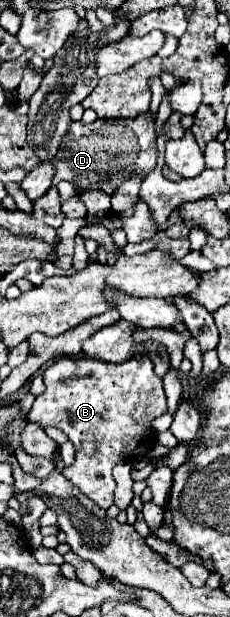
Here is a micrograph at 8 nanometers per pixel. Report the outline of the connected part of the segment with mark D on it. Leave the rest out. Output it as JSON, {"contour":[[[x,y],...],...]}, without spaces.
{"contour":[[[150,113],[138,115],[135,119],[96,119],[90,125],[82,121],[72,121],[66,139],[54,159],[56,173],[54,185],[60,181],[70,181],[76,187],[88,189],[102,181],[112,181],[114,185],[124,183],[130,175],[142,175],[142,179],[156,167],[156,125]]]}

